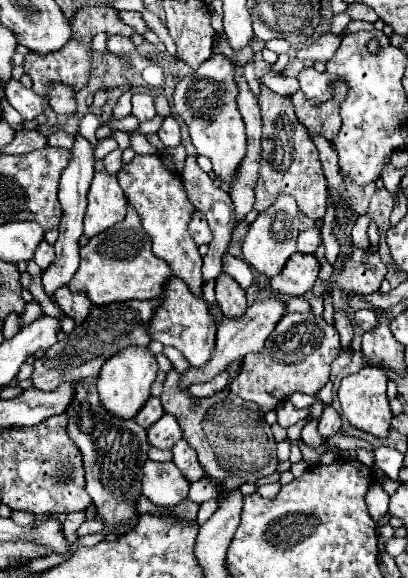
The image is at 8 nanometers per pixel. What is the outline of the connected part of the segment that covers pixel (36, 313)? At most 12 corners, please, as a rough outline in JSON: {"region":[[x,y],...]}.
{"region":[[29,302],[21,314],[19,326],[25,326],[39,318],[41,306]]}

